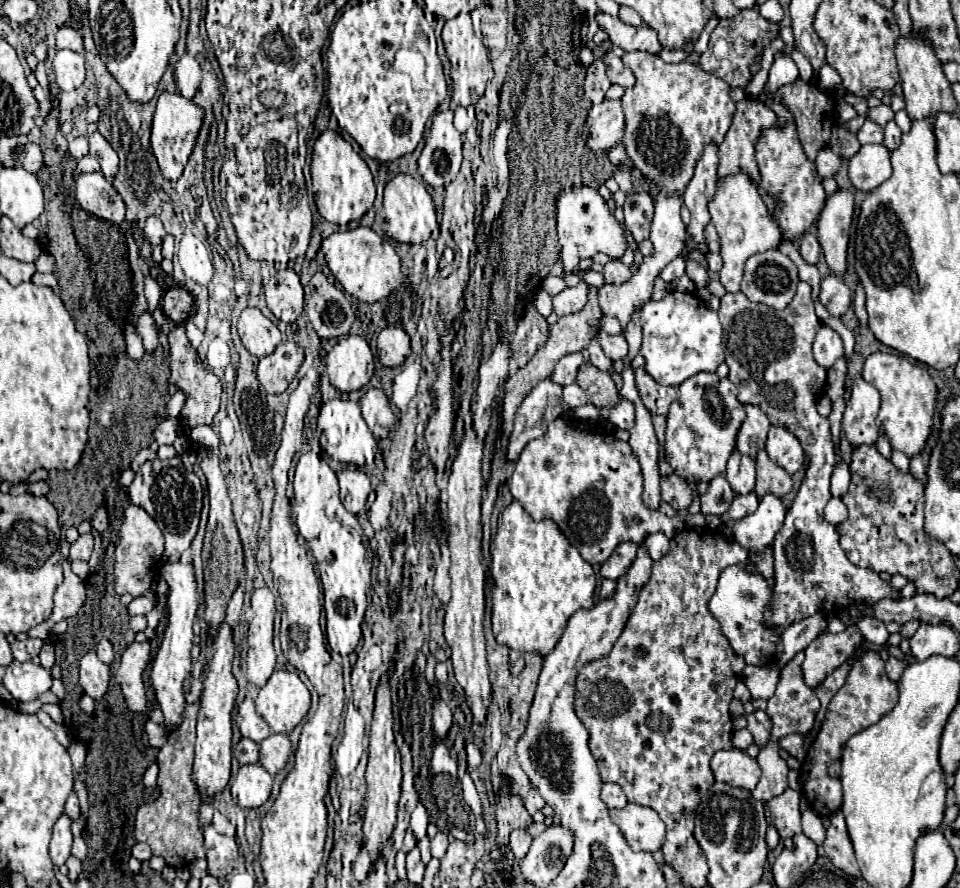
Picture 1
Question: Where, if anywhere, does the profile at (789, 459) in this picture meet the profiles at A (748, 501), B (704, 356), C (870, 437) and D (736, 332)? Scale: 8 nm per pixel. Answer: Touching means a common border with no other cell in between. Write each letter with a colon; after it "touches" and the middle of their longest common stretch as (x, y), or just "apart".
A: apart
B: apart
C: apart
D: touches (793, 435)

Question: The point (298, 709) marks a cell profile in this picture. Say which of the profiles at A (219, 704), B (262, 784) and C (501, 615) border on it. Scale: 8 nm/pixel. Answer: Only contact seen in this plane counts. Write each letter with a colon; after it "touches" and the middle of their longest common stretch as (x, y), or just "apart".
A: apart
B: apart
C: apart

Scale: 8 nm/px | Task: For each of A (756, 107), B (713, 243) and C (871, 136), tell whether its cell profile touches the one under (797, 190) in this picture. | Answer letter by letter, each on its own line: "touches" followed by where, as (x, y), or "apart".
A: touches (759, 136)
B: apart
C: apart

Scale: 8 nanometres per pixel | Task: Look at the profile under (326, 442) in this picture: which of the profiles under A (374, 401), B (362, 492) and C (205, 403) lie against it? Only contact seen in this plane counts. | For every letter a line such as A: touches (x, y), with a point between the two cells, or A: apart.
A: touches (366, 423)
B: touches (352, 466)
C: apart

